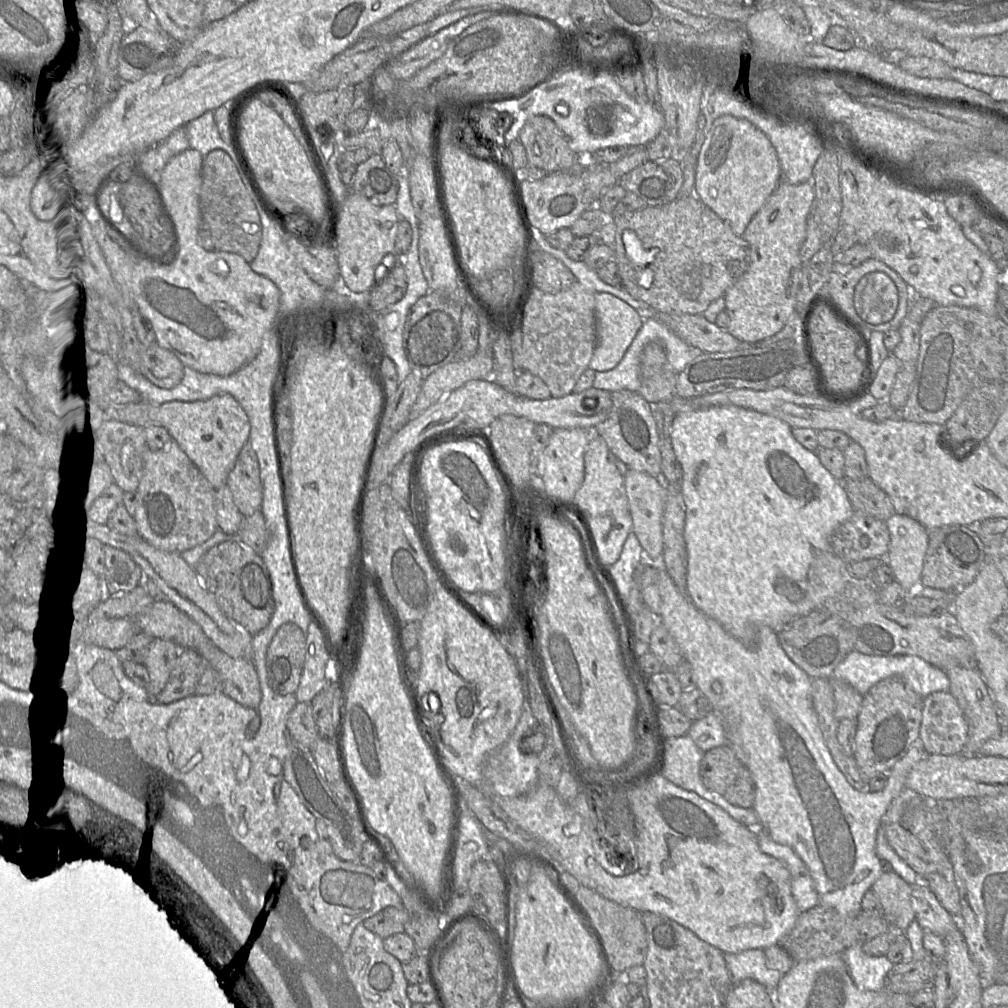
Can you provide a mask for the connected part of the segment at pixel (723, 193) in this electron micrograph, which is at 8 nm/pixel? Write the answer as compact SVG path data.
M731 115L715 119L696 162L694 193L701 202L742 236L780 181L782 170L776 150L761 130L748 120Z

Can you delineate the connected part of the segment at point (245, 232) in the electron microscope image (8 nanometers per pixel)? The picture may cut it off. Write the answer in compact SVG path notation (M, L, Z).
M214 149L203 157L201 176L200 212L210 228L215 250L238 254L251 263L260 247L262 226L237 167L225 151Z

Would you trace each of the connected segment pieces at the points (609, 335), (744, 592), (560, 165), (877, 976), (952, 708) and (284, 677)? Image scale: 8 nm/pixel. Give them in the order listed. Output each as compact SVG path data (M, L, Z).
M595 292L596 346L589 363L594 371L609 371L624 357L644 319L629 304L605 292Z
M734 405L711 407L675 414L670 438L675 456L683 470L680 491L685 504L683 537L687 551L687 596L701 612L716 620L735 639L747 646L754 646L759 627L768 626L778 631L793 620L819 609L827 599L843 591L851 578L848 563L834 553L830 536L855 511L842 481L836 480L823 467L816 452L808 451L795 440L787 423L776 417Z
M550 117L528 118L518 139L525 148L528 164L547 173L567 171L580 164L581 157L570 149L566 136Z
M855 944L844 952L842 958L847 965L855 985L861 990L879 992L884 989L885 977L894 967L887 956L869 956L862 950L863 944Z
M949 691L924 698L919 741L927 754L956 755L964 751L968 723Z
M294 622L282 624L266 654L268 682L274 692L295 694L304 669L305 654L305 632Z

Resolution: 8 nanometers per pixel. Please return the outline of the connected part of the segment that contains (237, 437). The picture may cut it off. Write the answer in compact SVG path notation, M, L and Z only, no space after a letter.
M219 394L207 400L192 402L171 401L154 404L140 401L124 407L107 407L106 399L106 407L100 411L103 412L105 420L142 428L152 425L164 427L171 439L179 445L215 489L226 484L228 474L250 435L248 416L230 394Z

